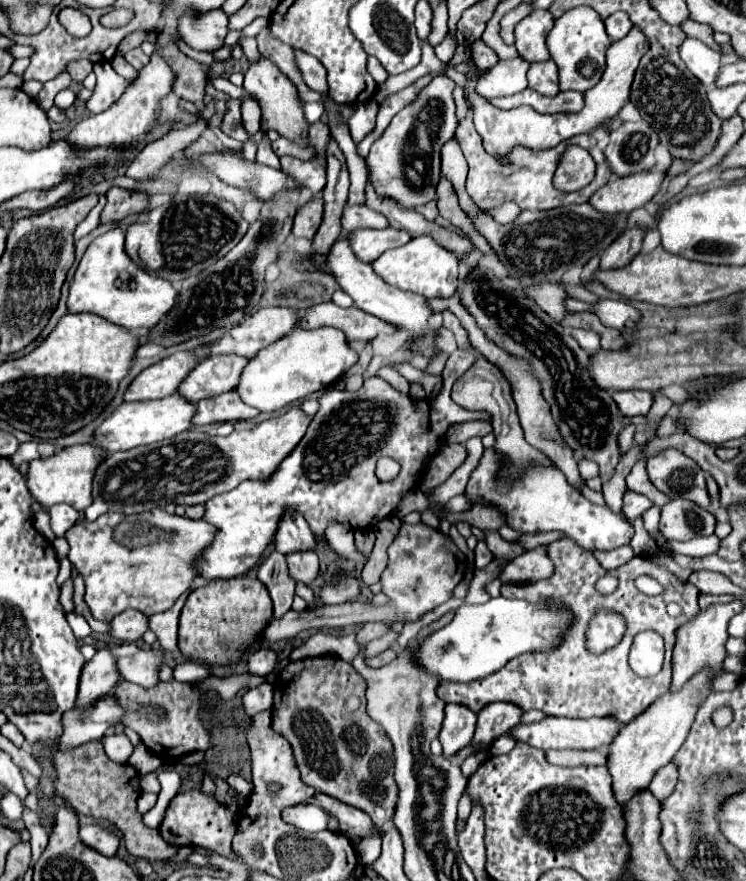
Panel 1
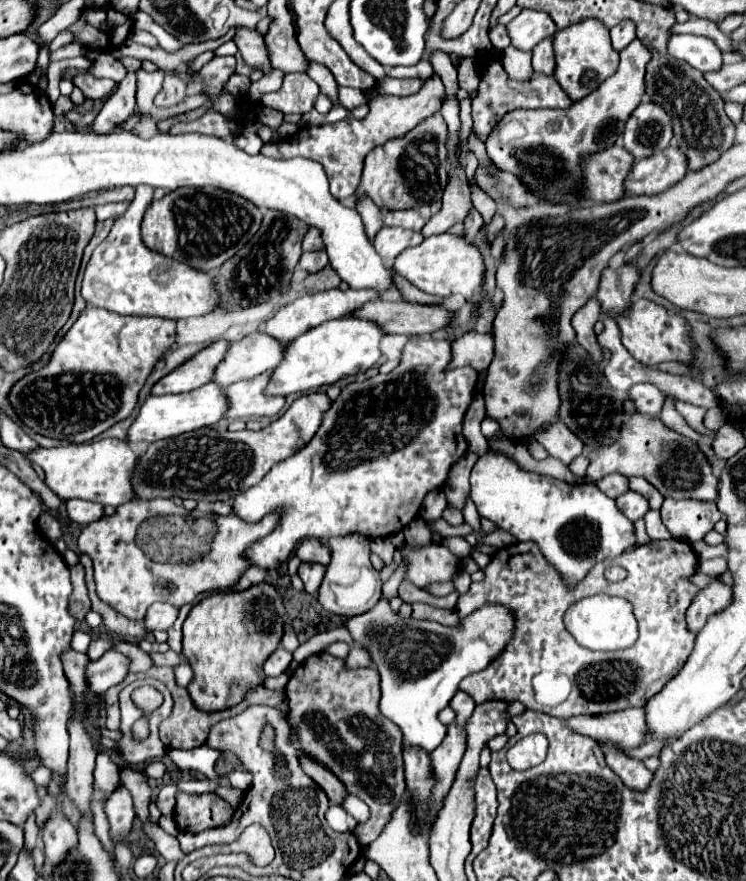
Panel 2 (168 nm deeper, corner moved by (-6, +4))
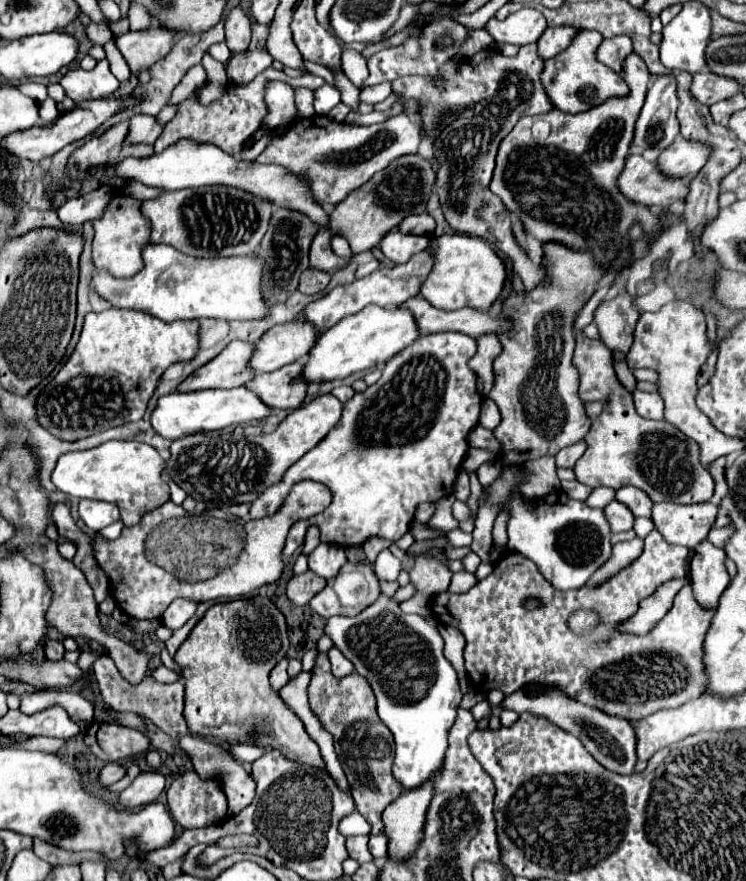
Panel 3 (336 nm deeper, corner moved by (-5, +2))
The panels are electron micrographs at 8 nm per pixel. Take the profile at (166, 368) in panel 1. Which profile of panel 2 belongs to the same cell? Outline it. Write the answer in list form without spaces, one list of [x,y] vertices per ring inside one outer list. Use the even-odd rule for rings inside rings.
[[[221,339],[221,341],[215,341],[209,347],[201,349],[191,359],[187,359],[185,363],[181,363],[177,369],[173,369],[165,377],[161,377],[153,385],[151,393],[153,395],[185,393],[185,391],[193,391],[193,389],[209,383],[211,381],[211,375],[213,375],[213,369],[225,357],[227,345],[229,343]]]

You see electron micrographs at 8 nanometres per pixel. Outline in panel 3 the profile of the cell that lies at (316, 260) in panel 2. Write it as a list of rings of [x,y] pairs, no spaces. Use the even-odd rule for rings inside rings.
[[[306,269],[300,277],[300,287],[298,291],[304,293],[304,295],[314,295],[314,293],[320,293],[328,287],[330,283],[330,273],[320,273],[316,269]]]

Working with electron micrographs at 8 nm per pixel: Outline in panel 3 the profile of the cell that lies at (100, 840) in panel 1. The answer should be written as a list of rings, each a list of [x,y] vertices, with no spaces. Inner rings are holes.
[[[148,769],[142,771],[132,783],[130,787],[126,787],[120,793],[120,805],[124,809],[136,809],[136,807],[144,807],[152,801],[158,799],[158,795],[162,793],[166,785],[166,777],[160,769]]]

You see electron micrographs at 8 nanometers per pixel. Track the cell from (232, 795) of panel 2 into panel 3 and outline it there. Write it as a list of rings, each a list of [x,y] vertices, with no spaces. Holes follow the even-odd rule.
[[[180,737],[178,739],[180,747],[188,753],[188,757],[192,759],[192,765],[196,769],[196,773],[202,777],[202,779],[218,779],[222,783],[222,789],[226,793],[226,799],[228,799],[228,811],[234,815],[234,813],[240,813],[244,807],[250,805],[250,801],[254,799],[254,789],[256,789],[256,783],[254,779],[244,771],[244,767],[228,755],[228,751],[224,747],[216,747],[204,739],[196,739],[196,737]]]

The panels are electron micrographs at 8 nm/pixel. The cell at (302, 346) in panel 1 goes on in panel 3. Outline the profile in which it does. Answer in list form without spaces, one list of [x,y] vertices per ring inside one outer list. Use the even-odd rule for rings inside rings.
[[[368,305],[360,313],[344,317],[334,327],[326,329],[310,351],[310,359],[304,365],[304,379],[310,383],[324,383],[334,379],[346,379],[356,371],[366,371],[376,365],[390,361],[396,353],[406,349],[418,339],[420,331],[414,315],[404,307],[384,309],[378,305]]]

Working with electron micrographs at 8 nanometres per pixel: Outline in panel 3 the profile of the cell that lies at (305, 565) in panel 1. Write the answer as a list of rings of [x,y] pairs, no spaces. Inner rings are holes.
[[[302,573],[302,575],[294,575],[288,585],[286,585],[286,595],[294,605],[308,605],[310,599],[320,593],[326,585],[326,579],[318,577],[316,573]]]

